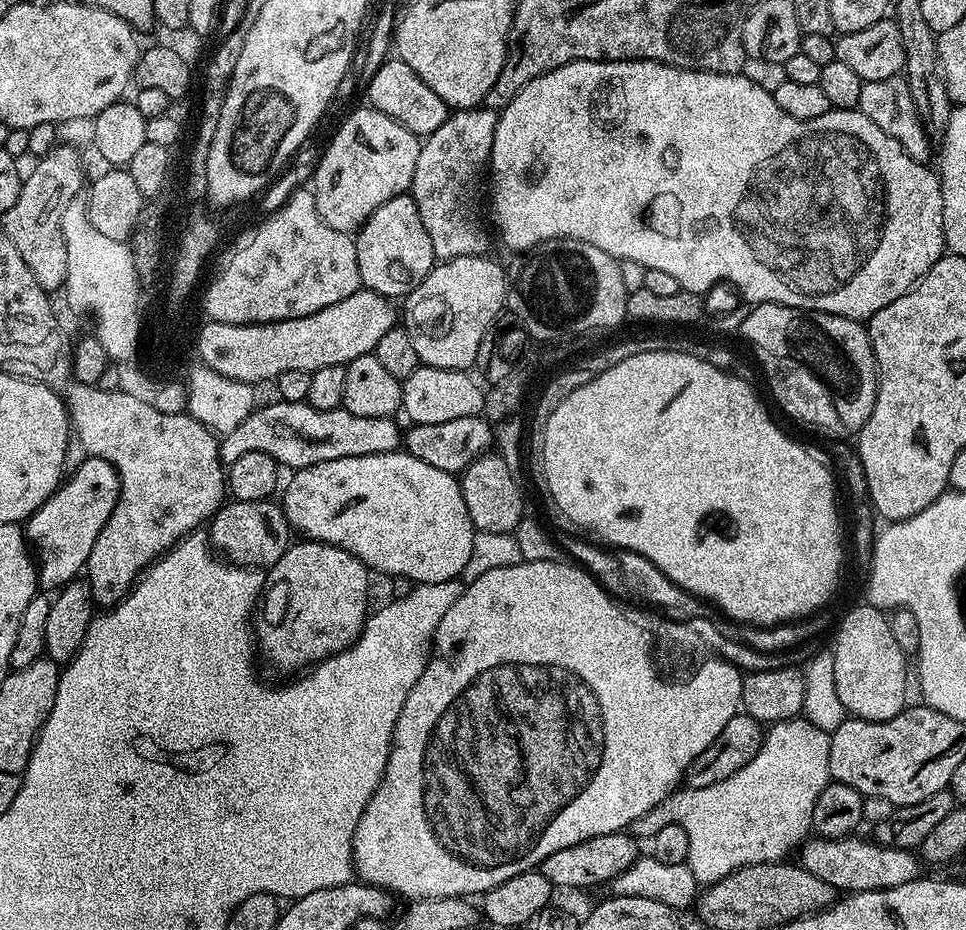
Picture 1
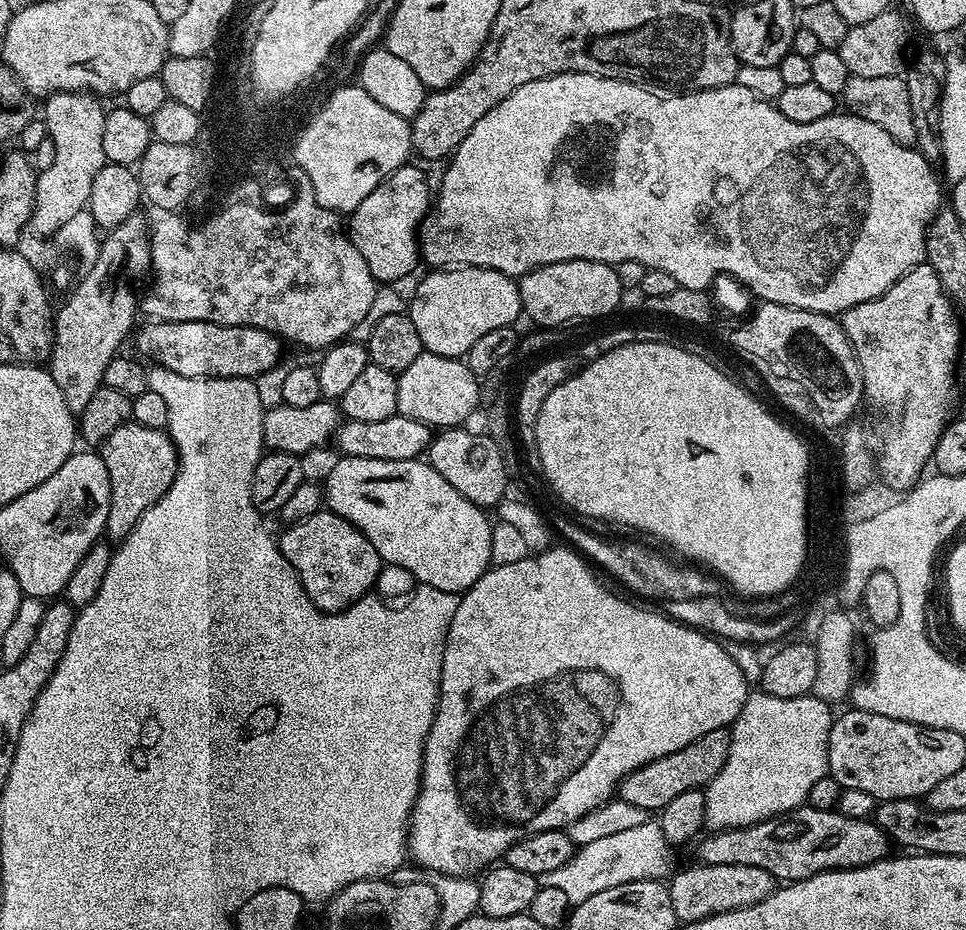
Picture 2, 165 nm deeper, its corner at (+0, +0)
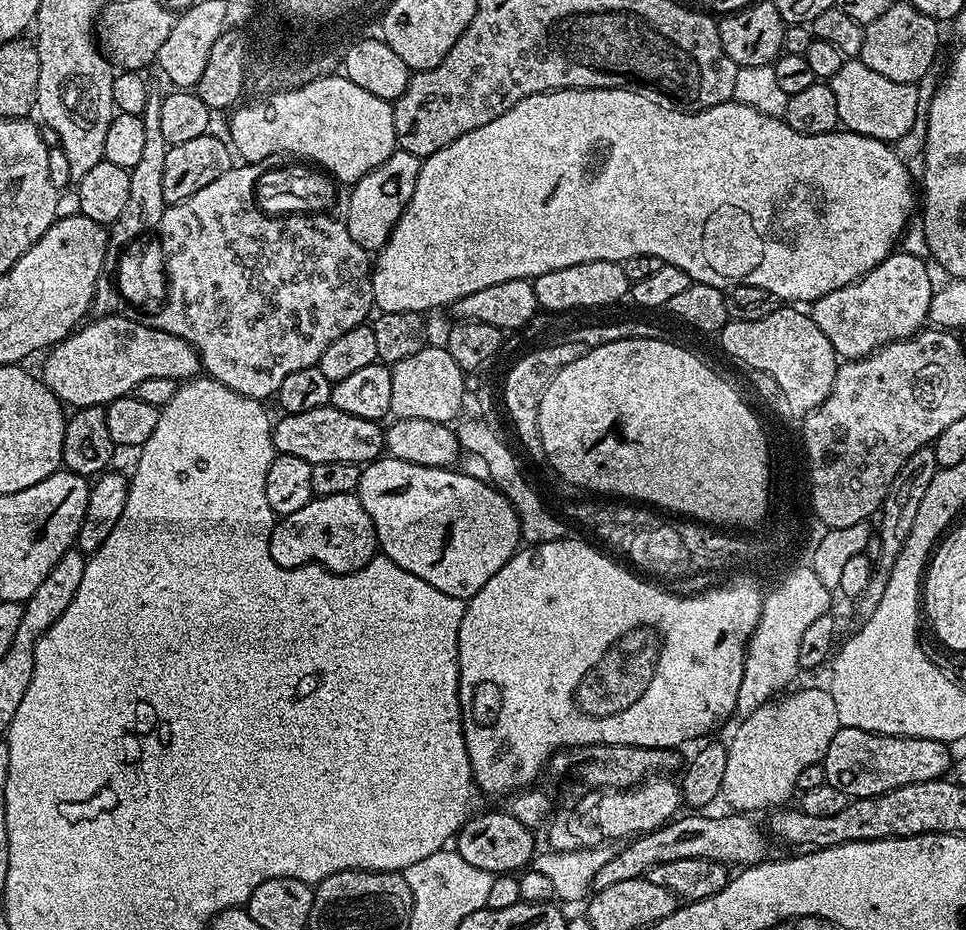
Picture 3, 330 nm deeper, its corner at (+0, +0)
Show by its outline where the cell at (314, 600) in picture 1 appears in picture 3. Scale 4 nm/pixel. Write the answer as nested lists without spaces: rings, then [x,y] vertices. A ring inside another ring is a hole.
[[[355,492],[350,494],[330,494],[316,496],[302,510],[294,510],[294,514],[281,516],[273,523],[270,534],[270,558],[283,568],[300,568],[303,564],[323,564],[329,572],[337,572],[344,576],[347,572],[362,570],[377,555],[376,531],[374,522],[370,522],[370,514],[362,506]]]

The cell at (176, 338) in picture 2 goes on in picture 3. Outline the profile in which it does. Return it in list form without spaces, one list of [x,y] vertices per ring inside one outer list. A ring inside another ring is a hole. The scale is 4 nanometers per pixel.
[[[123,314],[101,316],[92,322],[85,323],[72,335],[61,340],[43,357],[44,385],[69,409],[107,406],[119,396],[135,393],[138,382],[146,382],[146,378],[170,378],[177,382],[187,382],[201,371],[200,353],[196,347],[174,334],[166,334],[166,330],[158,330],[151,323],[140,324]]]

